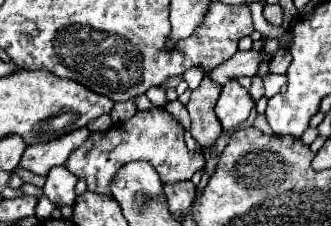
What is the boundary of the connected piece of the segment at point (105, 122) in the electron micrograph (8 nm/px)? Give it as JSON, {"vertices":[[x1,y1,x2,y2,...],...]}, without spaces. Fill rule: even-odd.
{"vertices":[[104,114,86,125,91,131,104,132,113,126,110,115]]}

